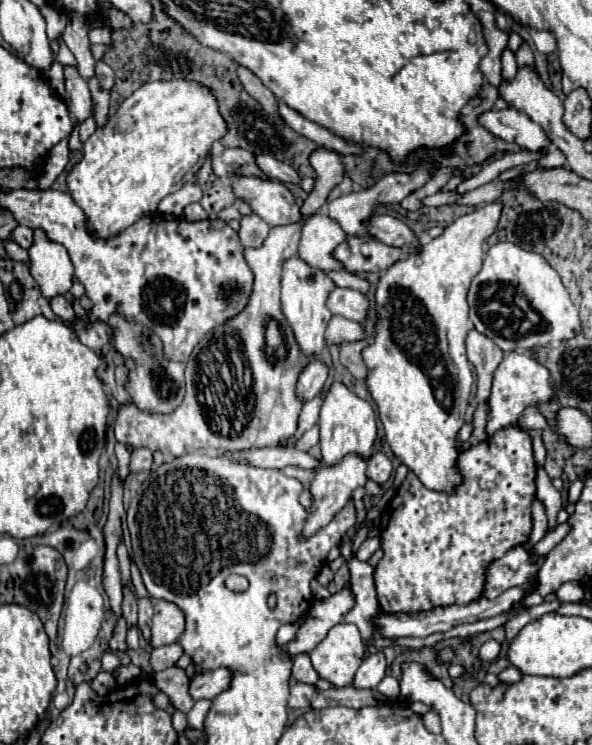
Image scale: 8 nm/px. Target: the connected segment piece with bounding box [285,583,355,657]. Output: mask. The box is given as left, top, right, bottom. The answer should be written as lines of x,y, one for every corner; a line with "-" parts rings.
345,583
329,599
315,601
307,615
307,621
297,631
297,639
291,641
285,647
285,651
291,657
313,651
317,647
317,643
321,643
325,639
329,629
343,621
343,617
353,609
353,605
355,605
355,595
351,591
351,583

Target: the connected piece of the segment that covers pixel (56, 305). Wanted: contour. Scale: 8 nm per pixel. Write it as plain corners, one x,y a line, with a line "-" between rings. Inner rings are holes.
61,295
53,297
53,299
51,299
51,309
53,309
53,313
55,313
57,317
61,317
67,325
73,325
75,313
73,313
71,303
69,303
65,297
61,297

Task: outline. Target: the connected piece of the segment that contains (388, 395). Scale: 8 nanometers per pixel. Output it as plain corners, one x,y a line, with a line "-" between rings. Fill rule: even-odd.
493,201
483,207
477,207
475,213
455,219
449,227
445,227
441,237
421,245
419,253
407,255
405,259
391,265
379,277
375,289
375,313
377,313
375,339
361,353
363,363
369,371
365,379
367,389
373,401
377,403
379,419
385,429
385,439
393,455
401,463
405,463
425,487
433,491
451,493
463,481
457,471
459,447
455,445
455,435
465,423
465,409
473,385
473,373
465,357
465,337
469,333
467,291
471,279
481,271
485,253
483,243
497,229
499,217
501,217
501,203
-
421,361
429,361
429,373
435,373
435,387
431,377
427,375
427,367
423,367

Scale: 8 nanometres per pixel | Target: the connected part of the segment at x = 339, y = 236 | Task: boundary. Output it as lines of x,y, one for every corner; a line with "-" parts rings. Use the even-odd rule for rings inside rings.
317,213
303,223
301,243
299,243
299,257
321,271
341,269
341,263
331,257
331,251
345,241
345,231
325,213

